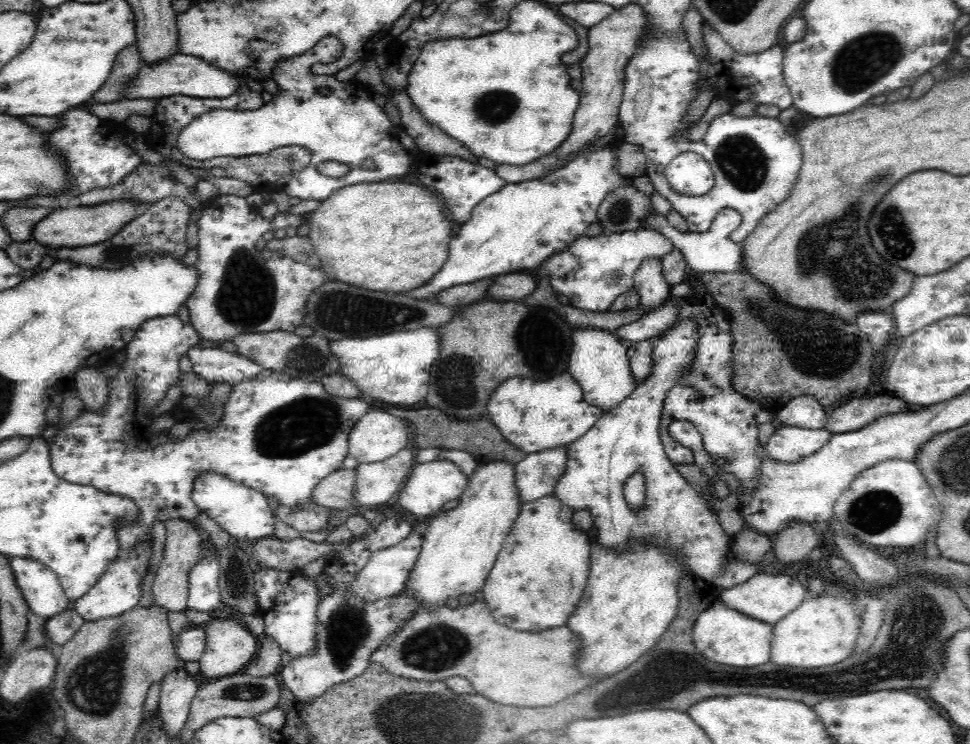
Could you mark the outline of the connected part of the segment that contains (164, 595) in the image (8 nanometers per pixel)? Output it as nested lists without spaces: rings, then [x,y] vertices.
[[[168,520],[166,522],[166,546],[164,546],[164,560],[160,562],[156,580],[152,584],[152,598],[156,606],[166,608],[168,612],[186,612],[188,610],[188,598],[190,598],[190,586],[188,576],[194,564],[204,554],[204,540],[200,538],[194,522],[184,520]]]

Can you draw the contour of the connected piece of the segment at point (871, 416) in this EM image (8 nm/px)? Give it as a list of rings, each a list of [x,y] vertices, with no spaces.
[[[886,392],[882,396],[874,396],[868,402],[848,402],[846,406],[838,408],[828,416],[826,428],[832,434],[844,434],[844,432],[858,432],[872,422],[888,416],[888,414],[900,414],[908,410],[902,398],[896,398],[892,392]]]

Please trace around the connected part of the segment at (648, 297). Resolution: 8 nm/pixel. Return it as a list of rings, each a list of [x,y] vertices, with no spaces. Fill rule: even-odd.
[[[650,258],[634,274],[634,292],[640,296],[640,306],[656,308],[672,292],[662,274],[660,258]]]

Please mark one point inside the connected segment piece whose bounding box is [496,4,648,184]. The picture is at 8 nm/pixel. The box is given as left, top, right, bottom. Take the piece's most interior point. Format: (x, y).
(612, 43)

